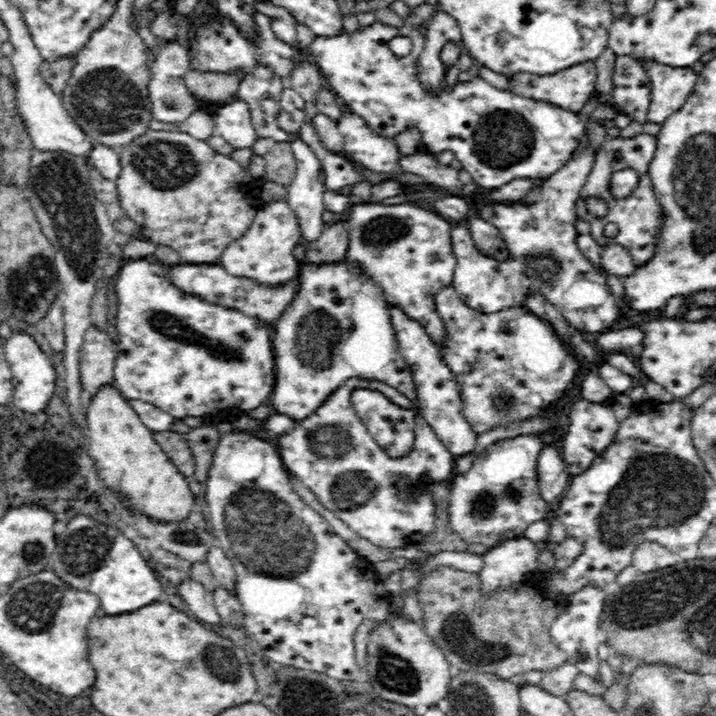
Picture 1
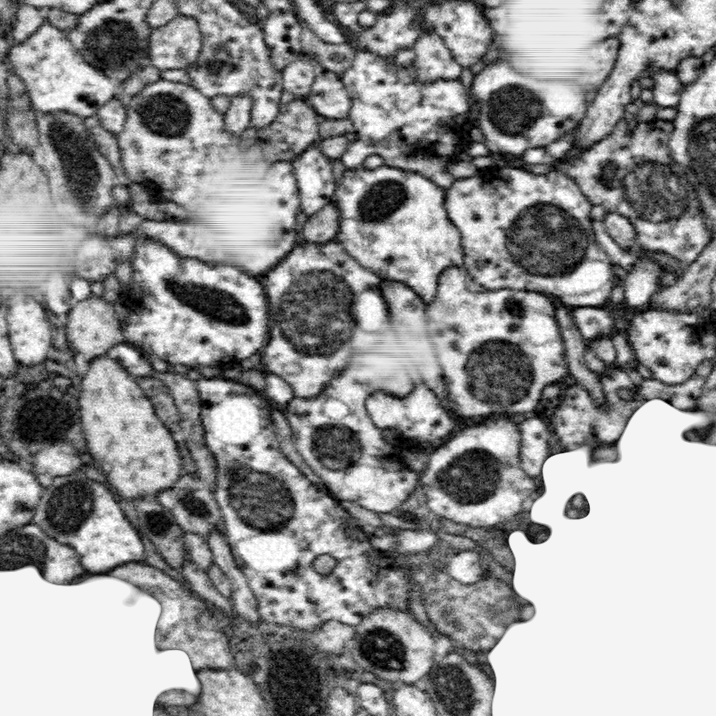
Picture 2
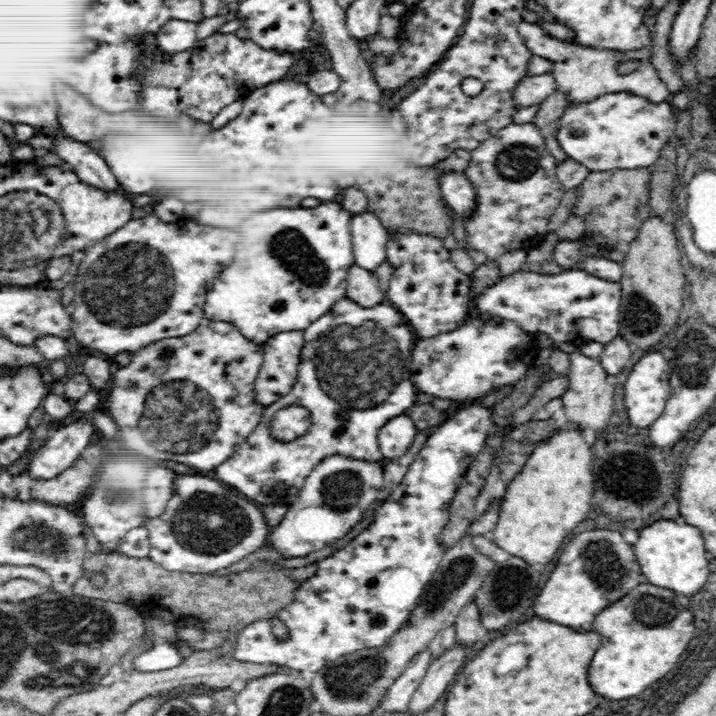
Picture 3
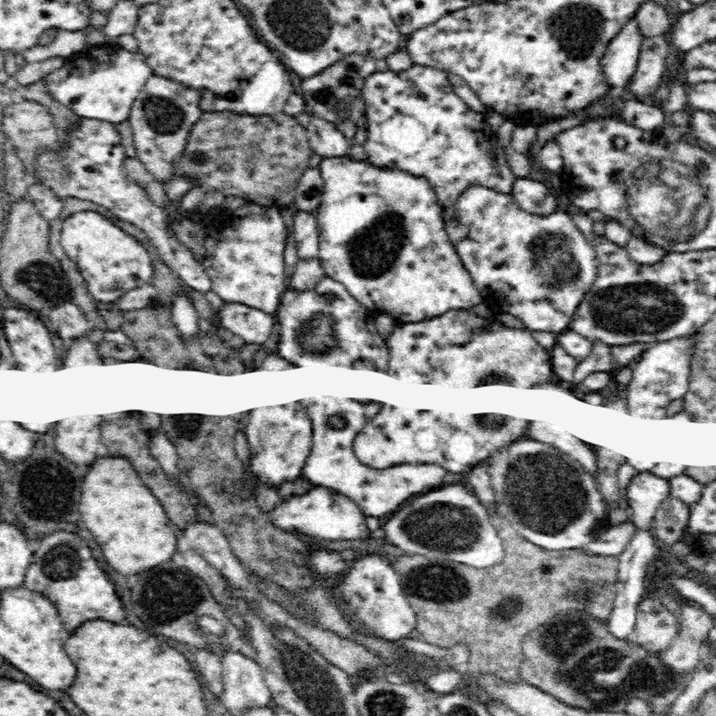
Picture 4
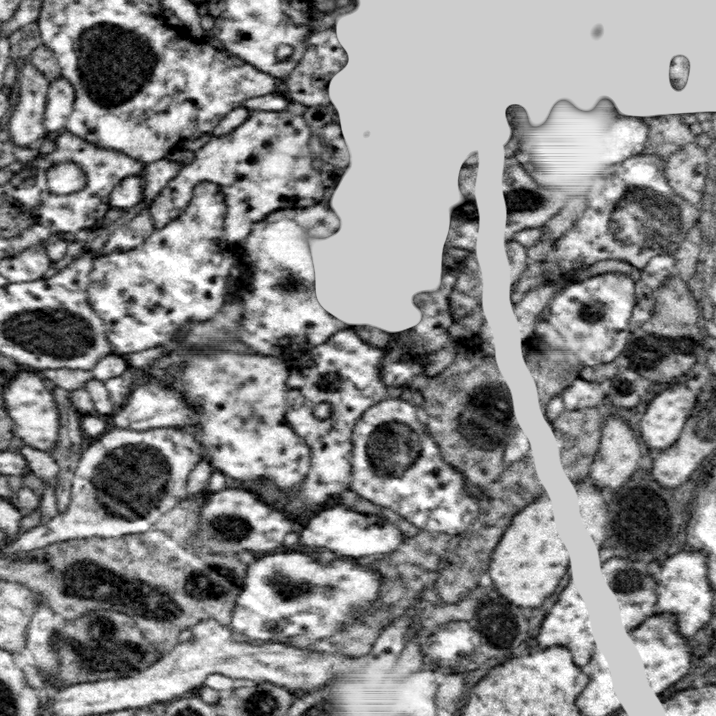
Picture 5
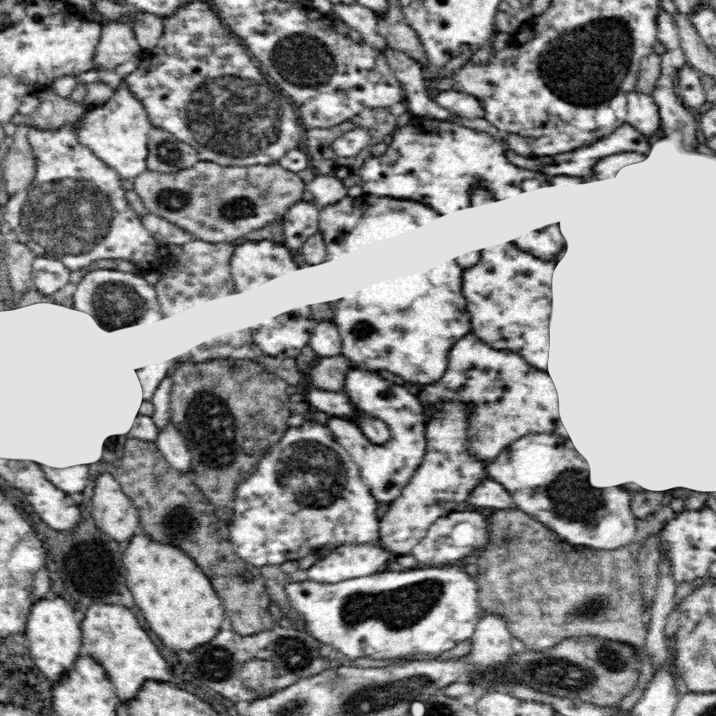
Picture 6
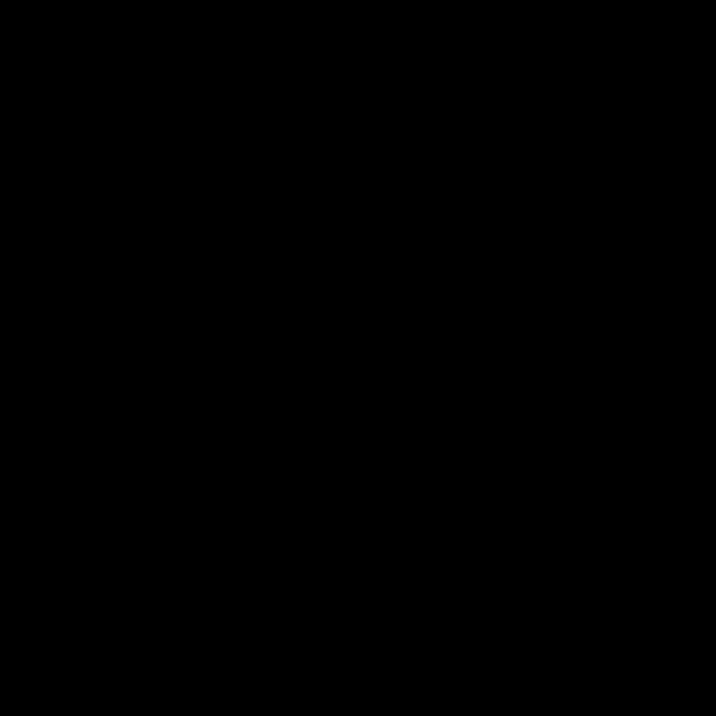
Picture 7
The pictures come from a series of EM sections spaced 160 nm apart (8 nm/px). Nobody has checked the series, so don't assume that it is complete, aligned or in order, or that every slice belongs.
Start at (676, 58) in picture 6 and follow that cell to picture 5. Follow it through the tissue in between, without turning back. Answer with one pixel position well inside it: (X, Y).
(25, 125)

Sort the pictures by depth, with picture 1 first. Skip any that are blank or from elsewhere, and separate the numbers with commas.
1, 2, 3, 4, 5, 6

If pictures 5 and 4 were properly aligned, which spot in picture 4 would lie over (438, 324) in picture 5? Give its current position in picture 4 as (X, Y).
(234, 275)

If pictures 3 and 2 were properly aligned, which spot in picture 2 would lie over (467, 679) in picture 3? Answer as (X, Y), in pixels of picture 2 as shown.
(203, 631)

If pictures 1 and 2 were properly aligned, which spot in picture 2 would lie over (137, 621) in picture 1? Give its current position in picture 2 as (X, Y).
(123, 572)

